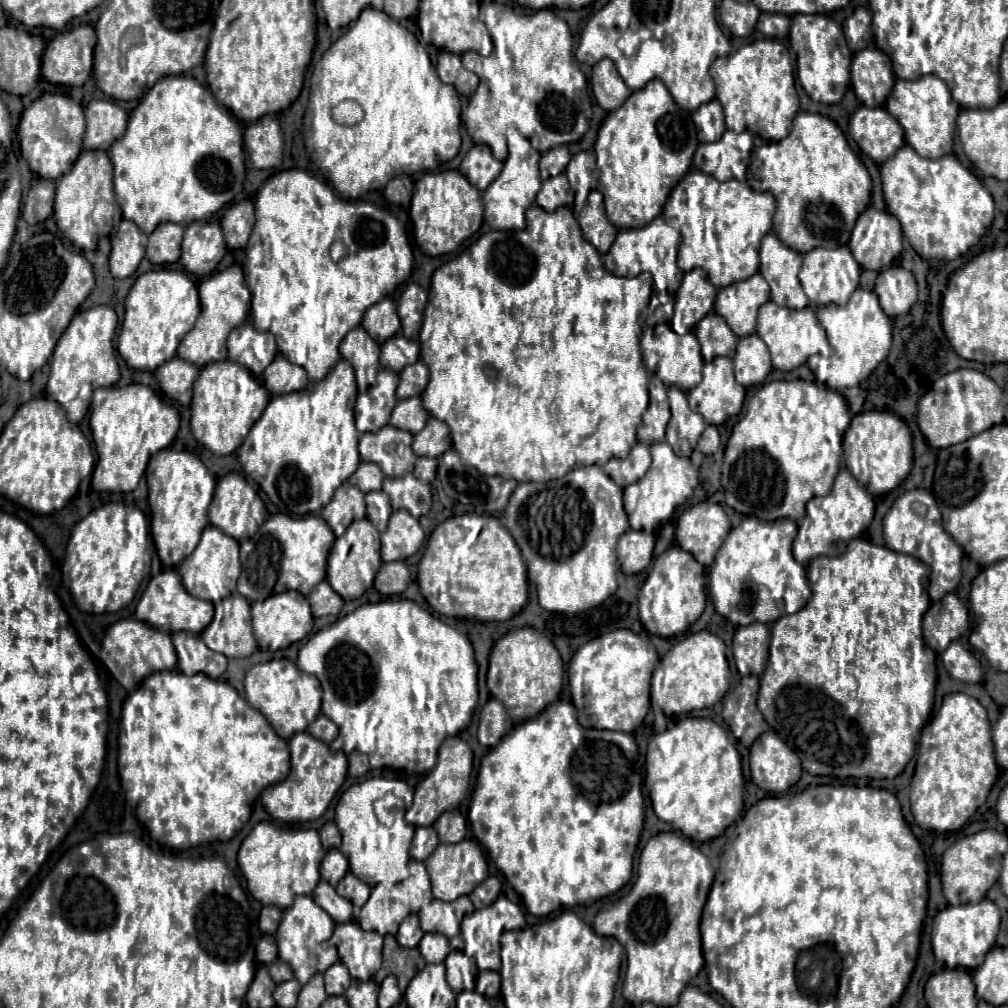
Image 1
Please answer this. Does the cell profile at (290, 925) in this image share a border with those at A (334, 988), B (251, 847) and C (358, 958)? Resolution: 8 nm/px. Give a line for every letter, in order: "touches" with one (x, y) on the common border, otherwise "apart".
A: touches (330, 966)
B: touches (295, 898)
C: touches (337, 951)

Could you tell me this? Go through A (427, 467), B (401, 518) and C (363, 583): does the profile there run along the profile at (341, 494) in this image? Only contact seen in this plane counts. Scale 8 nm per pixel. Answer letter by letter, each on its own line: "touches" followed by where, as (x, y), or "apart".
A: apart
B: apart
C: touches (349, 524)

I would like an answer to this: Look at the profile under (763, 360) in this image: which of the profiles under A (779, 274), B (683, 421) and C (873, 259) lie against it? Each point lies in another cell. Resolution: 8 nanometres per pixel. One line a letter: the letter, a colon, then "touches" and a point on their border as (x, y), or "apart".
A: apart
B: apart
C: apart

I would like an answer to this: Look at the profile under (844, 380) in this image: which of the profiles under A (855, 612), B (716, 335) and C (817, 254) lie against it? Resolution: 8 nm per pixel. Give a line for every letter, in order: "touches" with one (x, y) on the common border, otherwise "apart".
A: apart
B: apart
C: touches (836, 303)

